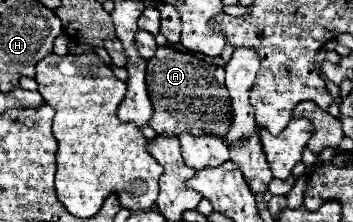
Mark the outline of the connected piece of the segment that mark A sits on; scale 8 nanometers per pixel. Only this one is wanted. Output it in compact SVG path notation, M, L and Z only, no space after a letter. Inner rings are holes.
M159 46L155 56L147 60L147 90L155 108L149 126L157 134L179 136L183 132L195 136L227 136L233 120L229 90L225 88L223 66L209 64L191 52L173 46Z

